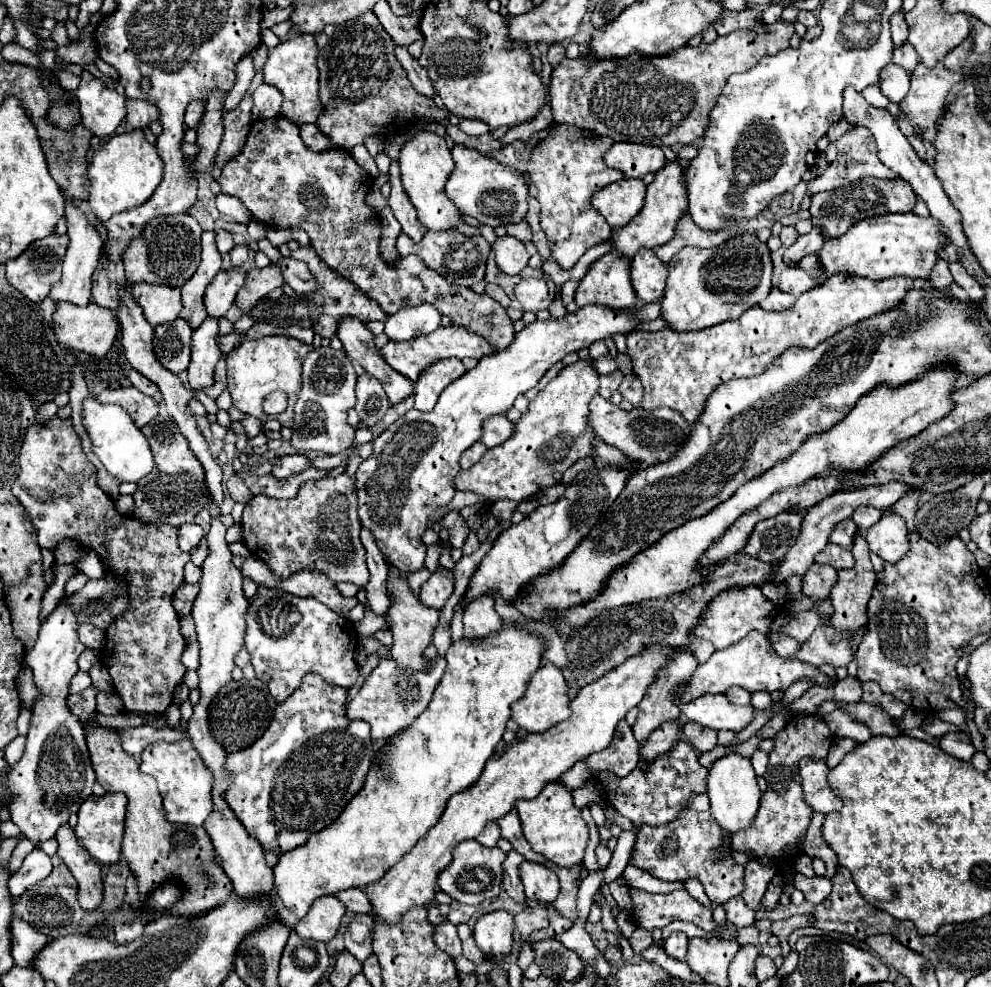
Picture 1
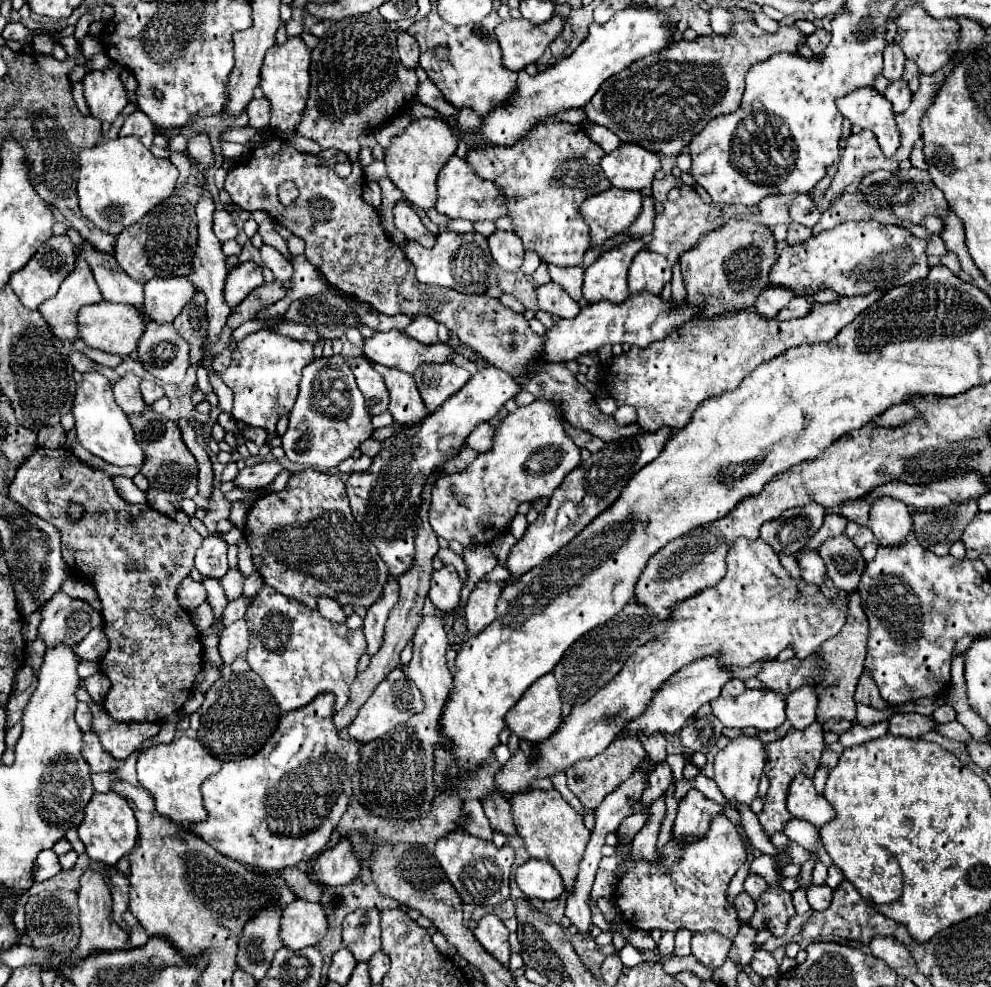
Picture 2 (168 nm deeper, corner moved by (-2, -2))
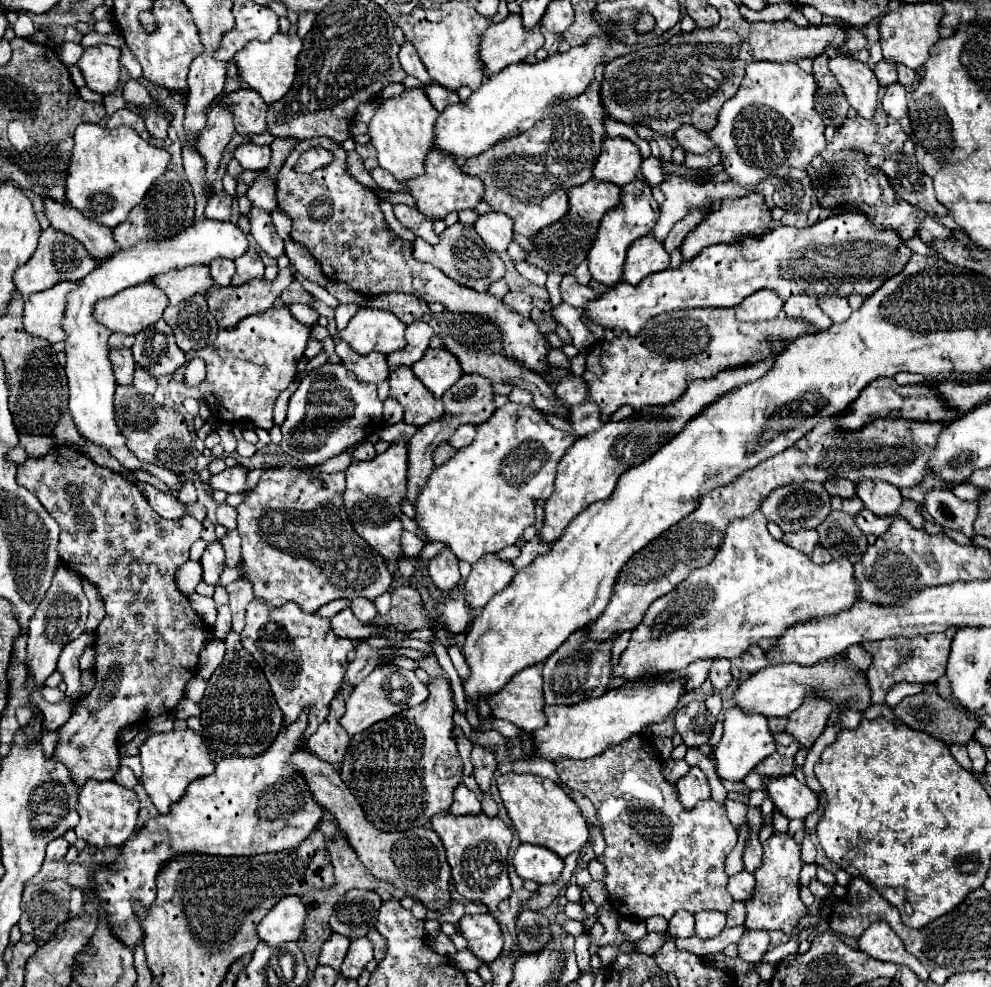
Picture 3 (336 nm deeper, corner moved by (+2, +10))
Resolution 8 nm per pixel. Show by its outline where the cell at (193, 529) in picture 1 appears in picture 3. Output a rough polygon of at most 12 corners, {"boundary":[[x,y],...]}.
{"boundary":[[219,540],[207,544],[201,566],[203,580],[215,584],[225,568]]}

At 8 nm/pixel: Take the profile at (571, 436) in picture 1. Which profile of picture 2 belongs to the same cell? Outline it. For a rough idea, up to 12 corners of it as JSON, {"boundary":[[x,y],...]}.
{"boundary":[[547,400],[433,486],[429,522],[463,548],[503,536],[581,462]]}

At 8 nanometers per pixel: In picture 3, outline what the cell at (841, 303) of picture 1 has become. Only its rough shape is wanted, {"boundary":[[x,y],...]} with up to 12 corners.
{"boundary":[[735,308],[649,320],[597,342],[589,398],[667,406],[695,380],[757,364],[773,340],[817,332],[785,314],[741,322]]}

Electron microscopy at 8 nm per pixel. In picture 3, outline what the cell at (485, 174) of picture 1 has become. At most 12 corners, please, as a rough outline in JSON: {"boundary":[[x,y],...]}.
{"boundary":[[431,150],[405,182],[431,220],[475,208],[483,182]]}

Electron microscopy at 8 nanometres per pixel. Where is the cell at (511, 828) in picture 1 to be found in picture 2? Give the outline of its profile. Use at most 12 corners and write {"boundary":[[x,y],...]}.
{"boundary":[[489,792],[481,800],[493,830],[517,834],[511,804]]}

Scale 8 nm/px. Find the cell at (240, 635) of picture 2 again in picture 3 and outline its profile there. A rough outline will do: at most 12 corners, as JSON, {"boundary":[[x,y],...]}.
{"boundary":[[247,580],[227,586],[233,612],[231,632],[241,632],[245,606],[253,600],[253,586]]}

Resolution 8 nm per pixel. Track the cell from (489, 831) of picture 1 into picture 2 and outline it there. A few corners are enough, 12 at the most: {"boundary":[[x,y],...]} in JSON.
{"boundary":[[477,798],[465,800],[469,816],[465,830],[471,836],[491,840],[491,826]]}

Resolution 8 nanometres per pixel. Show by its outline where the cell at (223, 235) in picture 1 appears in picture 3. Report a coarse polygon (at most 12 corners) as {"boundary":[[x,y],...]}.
{"boundary":[[213,192],[205,208],[207,218],[231,220],[233,198]]}

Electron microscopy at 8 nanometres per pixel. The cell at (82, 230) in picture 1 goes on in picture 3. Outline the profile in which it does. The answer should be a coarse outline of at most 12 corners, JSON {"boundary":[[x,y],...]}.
{"boundary":[[55,284],[25,300],[25,330],[51,344],[65,340],[67,294]]}

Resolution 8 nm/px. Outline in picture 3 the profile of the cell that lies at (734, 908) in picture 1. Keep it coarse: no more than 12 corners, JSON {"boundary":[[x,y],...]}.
{"boundary":[[743,870],[729,878],[733,900],[749,900],[755,884],[753,874]]}

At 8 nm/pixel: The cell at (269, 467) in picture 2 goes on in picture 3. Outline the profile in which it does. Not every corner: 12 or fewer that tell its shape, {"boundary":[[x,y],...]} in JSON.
{"boundary":[[243,464],[211,476],[209,484],[227,494],[243,492],[249,470]]}

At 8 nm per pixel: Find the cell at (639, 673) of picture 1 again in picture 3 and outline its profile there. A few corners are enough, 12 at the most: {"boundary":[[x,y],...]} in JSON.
{"boundary":[[761,512],[651,604],[613,668],[637,680],[855,604]]}

